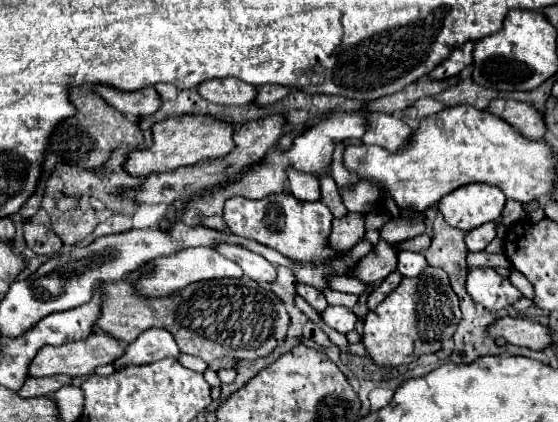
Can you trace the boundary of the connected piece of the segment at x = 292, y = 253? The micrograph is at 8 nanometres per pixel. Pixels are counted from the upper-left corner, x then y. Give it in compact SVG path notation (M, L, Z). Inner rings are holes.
M290 192L264 196L262 200L246 200L242 196L232 196L224 204L222 218L232 234L256 240L292 258L296 262L292 270L298 282L306 282L318 290L328 286L324 276L330 276L334 272L326 268L326 260L334 258L338 252L328 248L326 244L332 228L332 212L320 200L302 202L296 200Z

